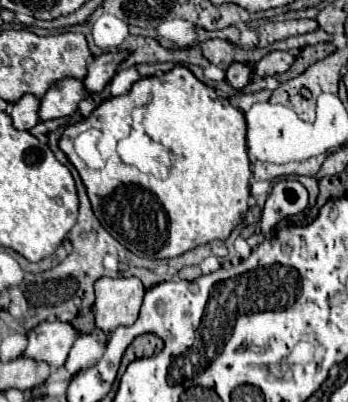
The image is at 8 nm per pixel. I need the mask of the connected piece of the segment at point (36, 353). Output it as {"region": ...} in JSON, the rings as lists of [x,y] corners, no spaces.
{"region":[[[61,320],[41,322],[33,330],[27,332],[27,348],[23,352],[25,358],[47,362],[51,368],[59,368],[65,364],[65,358],[77,340],[77,332],[71,324]]]}

